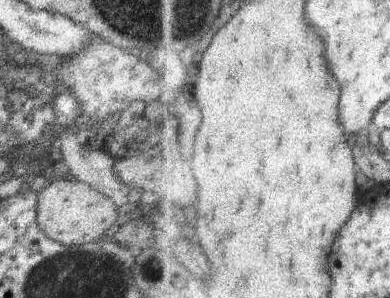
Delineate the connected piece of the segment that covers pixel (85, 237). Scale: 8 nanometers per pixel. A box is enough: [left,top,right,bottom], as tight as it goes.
[37,178,118,247]

